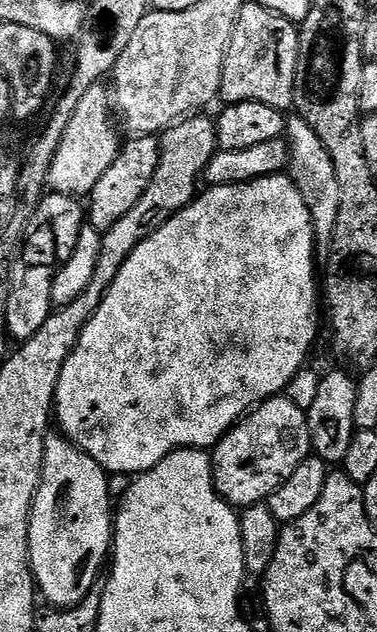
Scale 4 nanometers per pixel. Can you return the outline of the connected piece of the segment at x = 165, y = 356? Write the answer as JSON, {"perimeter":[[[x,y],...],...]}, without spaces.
{"perimeter":[[[272,174],[259,180],[251,180],[234,186],[214,186],[206,189],[193,202],[180,210],[170,222],[163,224],[119,268],[115,284],[103,296],[99,312],[91,316],[87,328],[79,336],[79,344],[67,356],[63,372],[59,376],[57,397],[55,399],[55,422],[60,433],[70,442],[74,442],[83,453],[91,456],[110,475],[129,474],[140,476],[145,471],[155,468],[174,450],[192,448],[208,451],[232,426],[237,425],[253,407],[268,398],[284,395],[285,389],[297,374],[306,369],[305,361],[313,350],[313,341],[317,338],[317,298],[319,302],[319,274],[313,271],[313,221],[295,188],[292,178],[285,174]]]}

